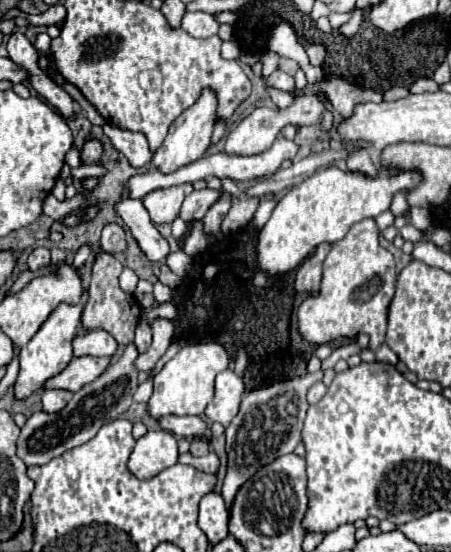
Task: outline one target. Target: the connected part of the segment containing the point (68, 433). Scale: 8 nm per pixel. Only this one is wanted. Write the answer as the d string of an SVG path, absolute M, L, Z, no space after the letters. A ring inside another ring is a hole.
M129 344L123 352L121 358L117 358L95 382L83 386L79 392L73 394L71 402L55 414L47 414L47 412L35 412L27 418L25 426L21 428L21 436L19 436L19 458L25 464L37 466L37 464L47 464L49 460L61 456L65 450L75 448L85 444L87 440L91 440L99 428L115 418L119 418L123 412L129 410L131 402L133 402L133 394L137 390L137 360L139 352L135 350L133 344ZM81 424L83 430L87 434L81 434Z

